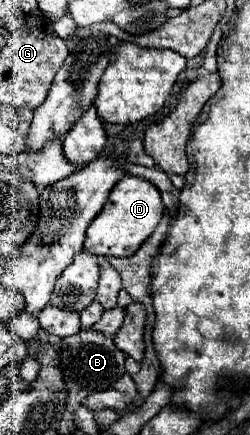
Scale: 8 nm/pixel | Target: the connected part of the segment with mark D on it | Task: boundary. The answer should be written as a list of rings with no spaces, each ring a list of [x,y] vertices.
[[[124,176],[108,196],[102,212],[92,220],[86,230],[84,248],[96,256],[132,256],[140,244],[154,232],[164,216],[164,204],[160,192],[148,180],[136,176]]]

